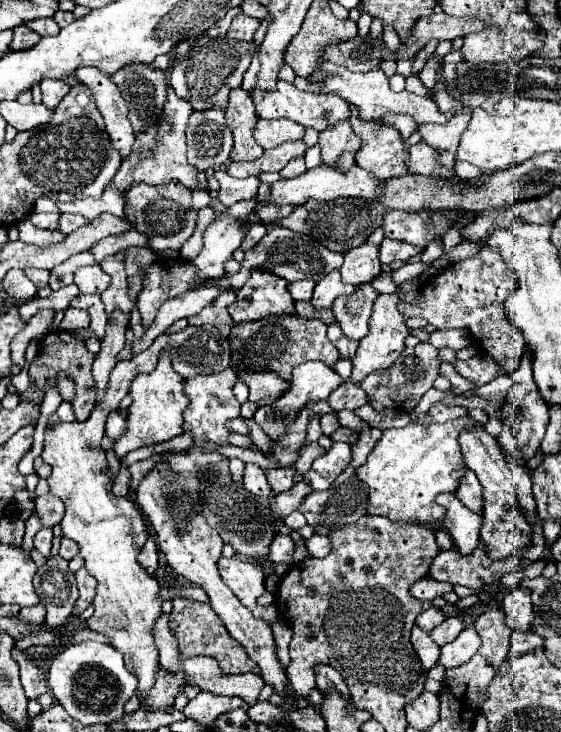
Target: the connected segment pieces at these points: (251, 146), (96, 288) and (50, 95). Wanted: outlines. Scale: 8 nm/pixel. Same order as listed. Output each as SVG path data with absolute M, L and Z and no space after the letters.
M244 89L230 91L226 123L234 135L234 147L230 155L232 161L254 161L264 153L264 147L258 145L254 139L254 127L258 123L258 115L248 91Z
M100 265L78 267L74 273L74 283L80 287L82 293L102 293L110 285L110 277L102 271Z
M44 79L40 87L42 87L42 103L48 109L54 109L62 101L62 97L72 89L70 83L62 79Z

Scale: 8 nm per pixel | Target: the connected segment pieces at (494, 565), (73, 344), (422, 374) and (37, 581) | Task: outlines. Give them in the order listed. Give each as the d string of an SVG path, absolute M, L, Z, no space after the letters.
M482 545L470 555L462 557L458 549L442 551L434 557L430 565L430 577L436 581L446 581L450 585L464 585L472 589L480 589L486 583L500 579L502 575L518 569L518 559L510 561L486 561L486 553L482 553Z
M56 331L56 333L48 333L40 345L38 345L38 355L34 357L34 361L28 367L30 373L30 381L34 387L38 387L42 393L46 393L50 387L58 385L58 375L64 373L66 377L70 377L76 385L76 395L70 401L72 411L76 415L76 421L86 421L94 409L94 379L90 377L90 365L94 361L94 355L84 347L82 339L72 337L68 331Z
M418 343L416 347L406 347L392 367L370 373L360 383L360 387L368 393L368 397L370 397L368 403L374 409L380 411L380 409L388 407L388 409L394 409L398 413L404 413L404 411L412 411L418 405L418 401L432 387L432 383L434 383L434 379L438 375L440 375L438 349L434 345L430 345L430 343Z
M48 557L34 577L34 591L46 607L46 627L56 629L68 621L78 599L76 577L62 557Z

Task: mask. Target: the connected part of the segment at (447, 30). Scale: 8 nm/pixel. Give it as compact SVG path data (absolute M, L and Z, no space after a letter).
M434 13L430 17L422 17L418 19L416 27L414 27L414 37L410 37L410 45L402 45L400 51L396 53L396 57L410 57L416 55L430 39L456 39L456 37L466 37L466 33L474 33L474 31L482 31L484 29L484 21L480 19L472 19L472 17L450 17L446 13Z

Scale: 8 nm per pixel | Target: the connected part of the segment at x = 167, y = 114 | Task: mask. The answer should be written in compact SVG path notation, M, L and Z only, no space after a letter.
M168 89L168 99L164 103L162 109L162 117L158 123L154 125L146 125L144 129L140 129L140 133L136 135L136 141L132 145L130 155L122 161L118 173L114 175L112 183L106 187L106 191L102 193L100 199L76 199L70 203L60 203L58 209L62 213L78 213L82 217L86 217L86 221L94 221L100 213L110 213L114 217L124 217L124 199L126 199L126 189L130 189L134 183L148 183L148 185L160 185L160 183L168 183L168 181L180 181L182 185L190 187L190 189L202 189L208 191L200 181L198 181L198 169L194 165L188 163L186 159L186 123L190 119L190 103L182 101L180 97L176 97L174 89Z

